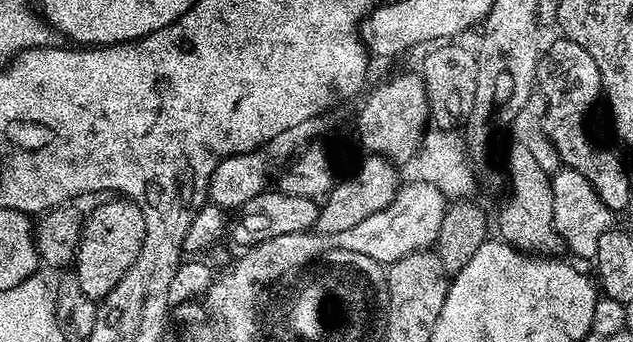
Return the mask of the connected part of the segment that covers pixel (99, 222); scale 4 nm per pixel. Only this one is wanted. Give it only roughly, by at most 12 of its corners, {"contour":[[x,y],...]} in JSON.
{"contour":[[123,196],[86,214],[74,263],[86,296],[103,300],[148,237]]}

